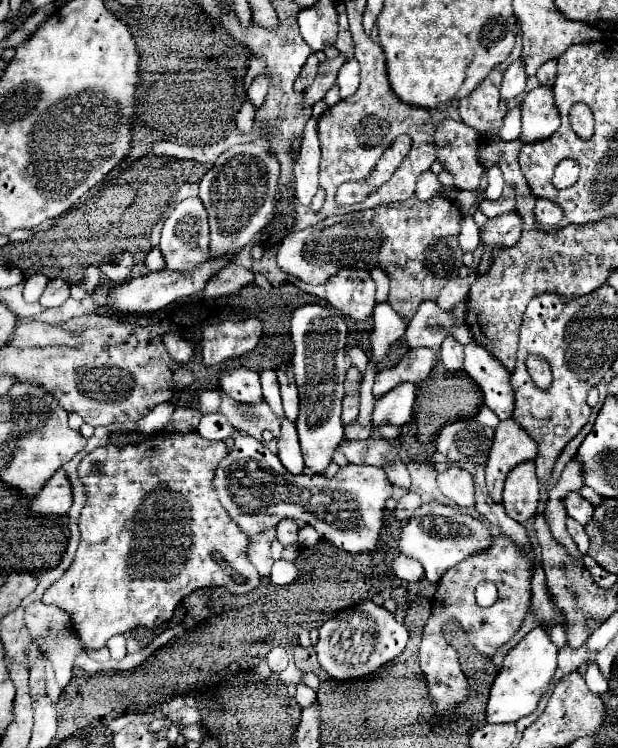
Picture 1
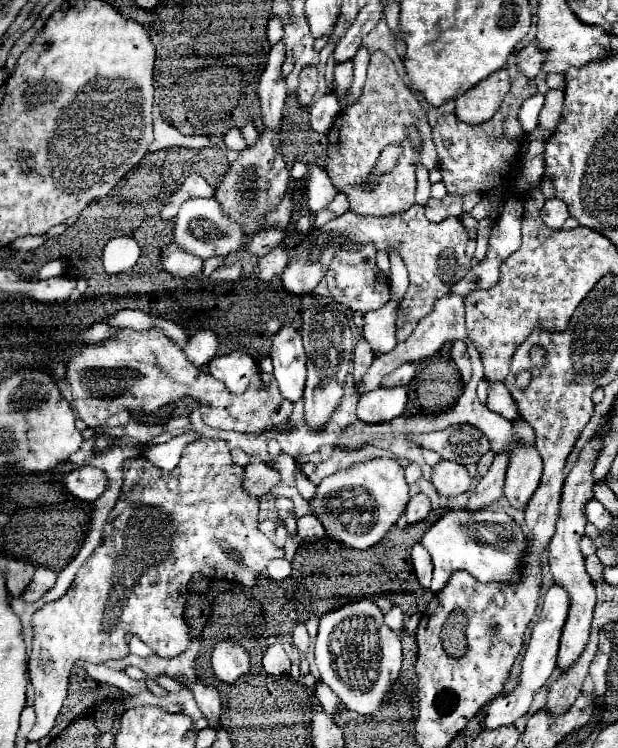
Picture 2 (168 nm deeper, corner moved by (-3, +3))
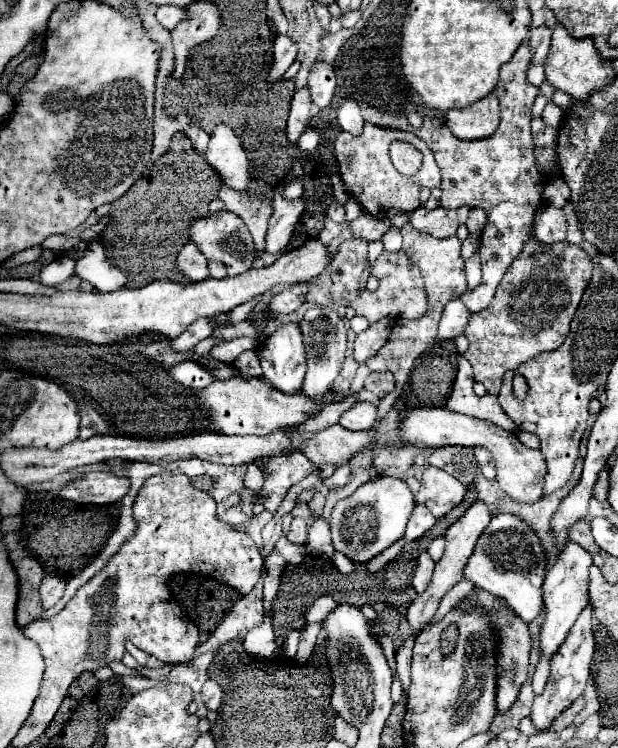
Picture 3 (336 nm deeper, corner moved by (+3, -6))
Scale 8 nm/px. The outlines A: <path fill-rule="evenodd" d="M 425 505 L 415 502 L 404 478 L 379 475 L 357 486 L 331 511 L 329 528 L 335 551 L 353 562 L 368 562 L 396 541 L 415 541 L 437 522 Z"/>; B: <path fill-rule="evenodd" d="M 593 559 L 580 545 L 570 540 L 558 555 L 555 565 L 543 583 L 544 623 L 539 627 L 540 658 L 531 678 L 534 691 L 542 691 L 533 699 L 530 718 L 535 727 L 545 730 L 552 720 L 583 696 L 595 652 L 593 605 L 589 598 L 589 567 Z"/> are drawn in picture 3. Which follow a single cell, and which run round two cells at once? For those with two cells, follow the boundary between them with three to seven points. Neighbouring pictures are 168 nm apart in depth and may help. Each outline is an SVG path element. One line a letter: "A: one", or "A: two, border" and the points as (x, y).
A: two, border (416, 503), (409, 514), (402, 539)
B: two, border (589, 598), (575, 618), (564, 640), (553, 654), (550, 661), (550, 671), (543, 691)

